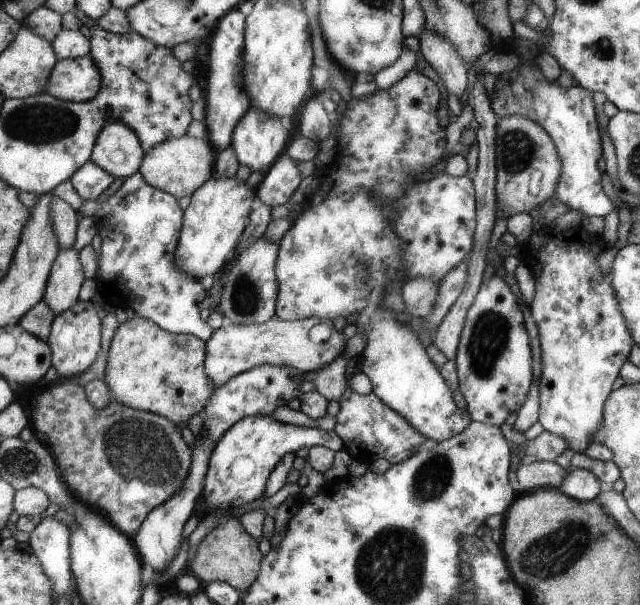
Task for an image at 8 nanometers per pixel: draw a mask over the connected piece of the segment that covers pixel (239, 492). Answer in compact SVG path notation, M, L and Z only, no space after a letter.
M246 416L235 422L217 440L210 454L209 465L202 483L202 499L211 511L241 508L260 498L267 477L285 454L294 454L299 448L317 445L334 453L343 449L343 441L334 431L289 426L273 416Z

